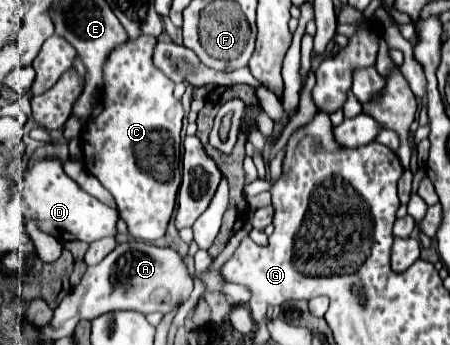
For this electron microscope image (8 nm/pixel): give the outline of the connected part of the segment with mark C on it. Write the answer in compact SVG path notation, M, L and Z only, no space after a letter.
M141 35L127 39L115 47L103 65L103 111L91 117L81 135L83 141L83 165L93 173L101 185L115 197L117 209L127 223L129 235L143 241L155 241L165 235L167 223L175 209L175 197L181 181L181 157L179 157L179 133L185 117L181 101L173 97L175 83L153 65L153 49L157 37Z

